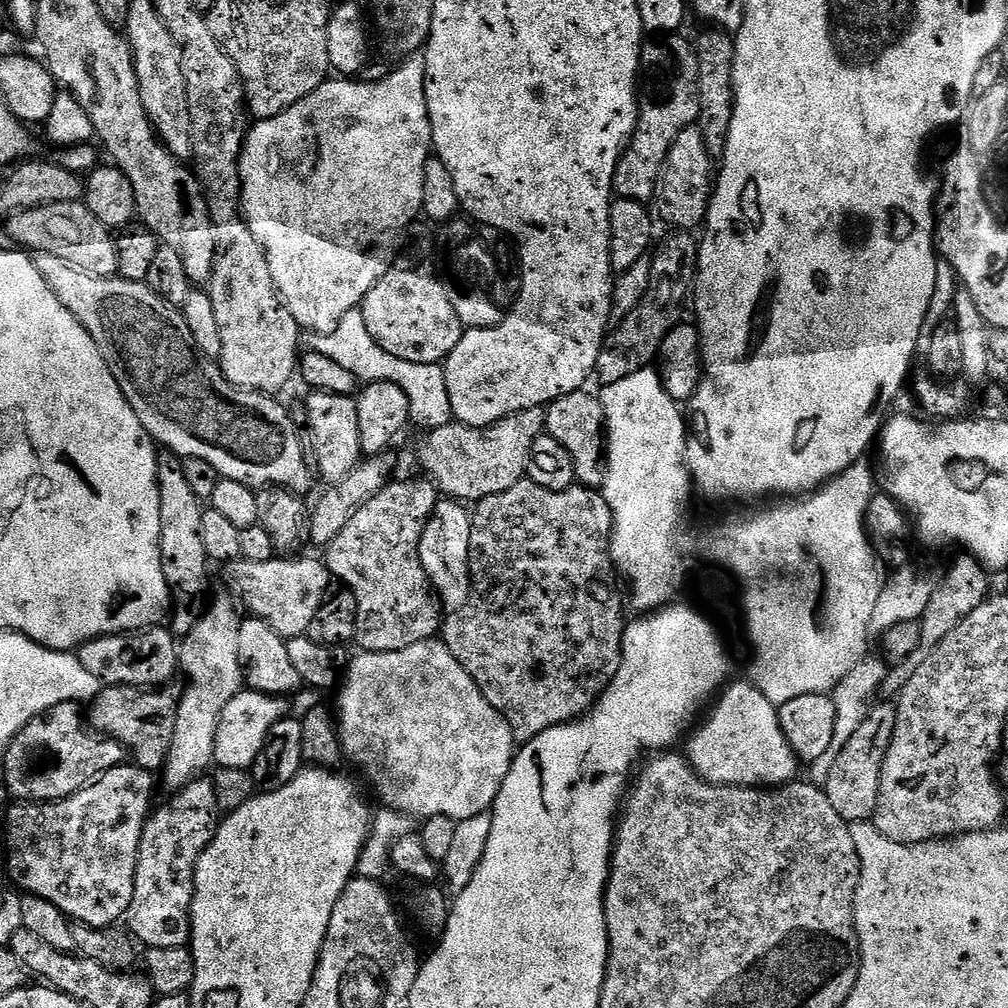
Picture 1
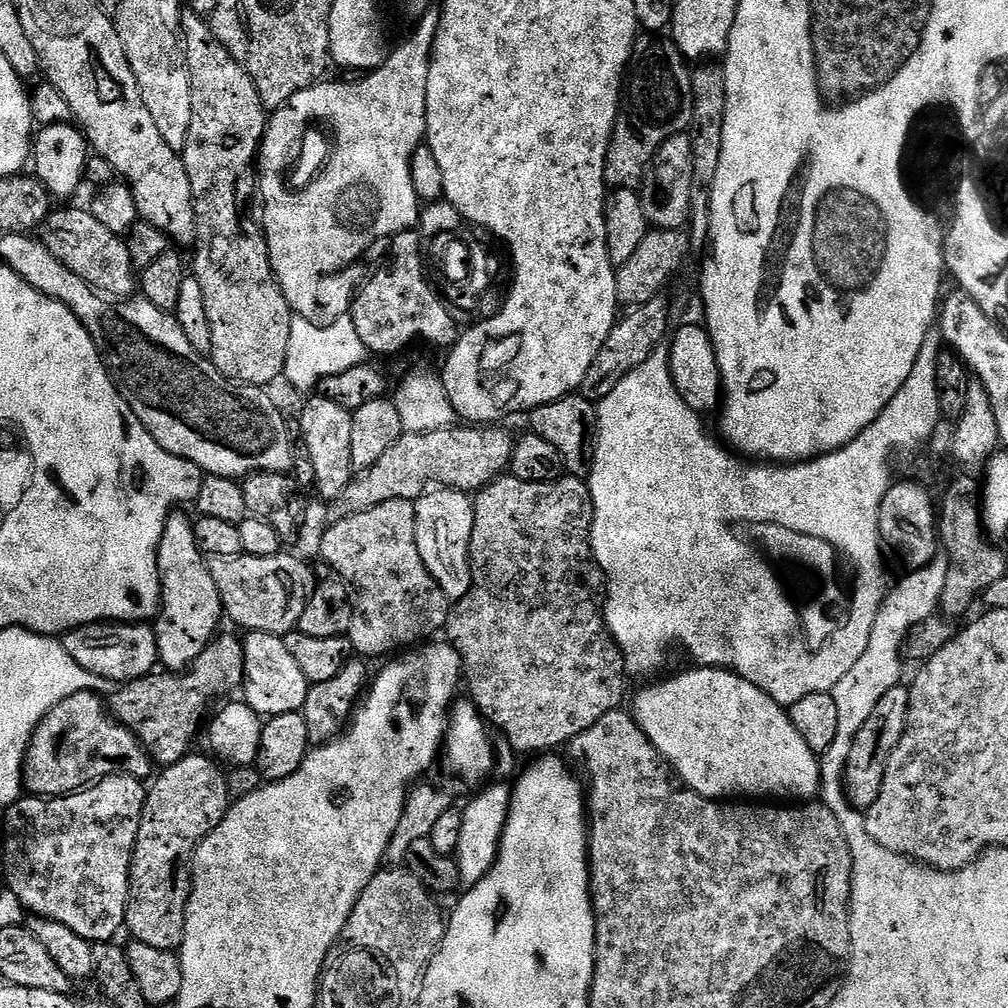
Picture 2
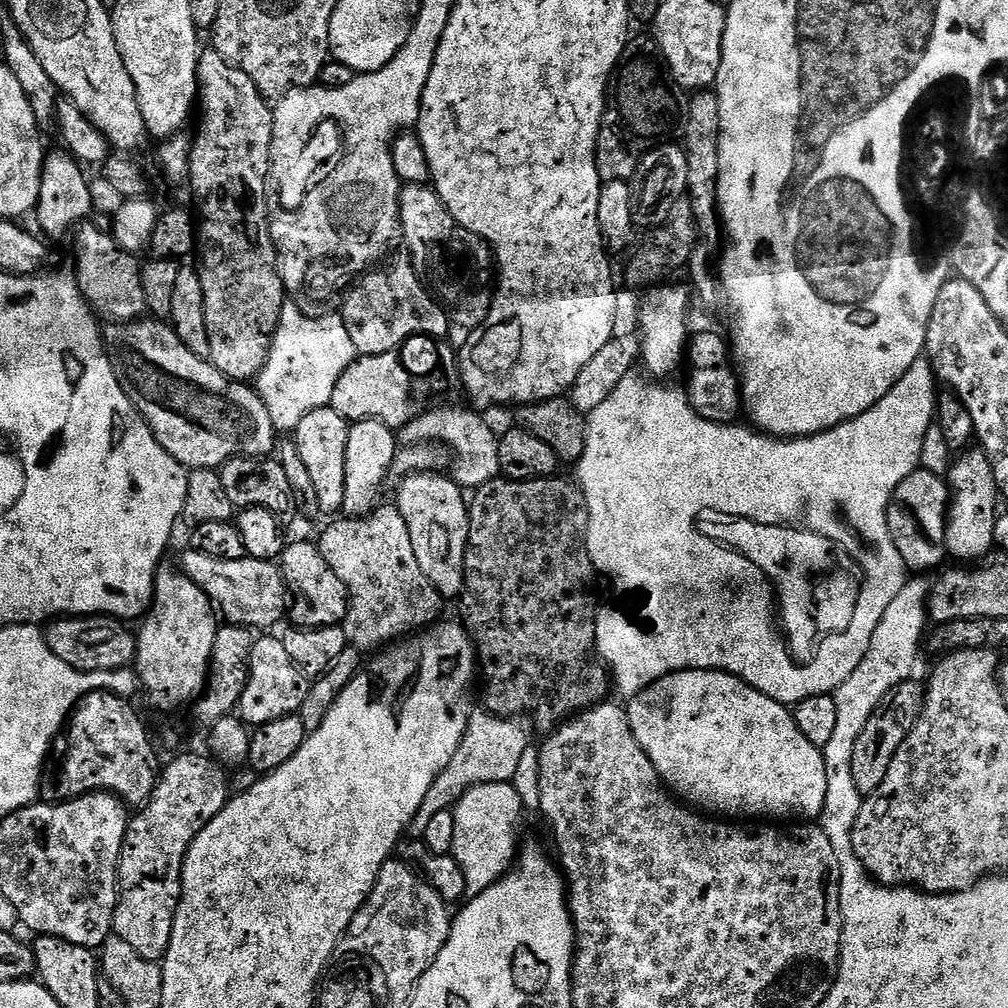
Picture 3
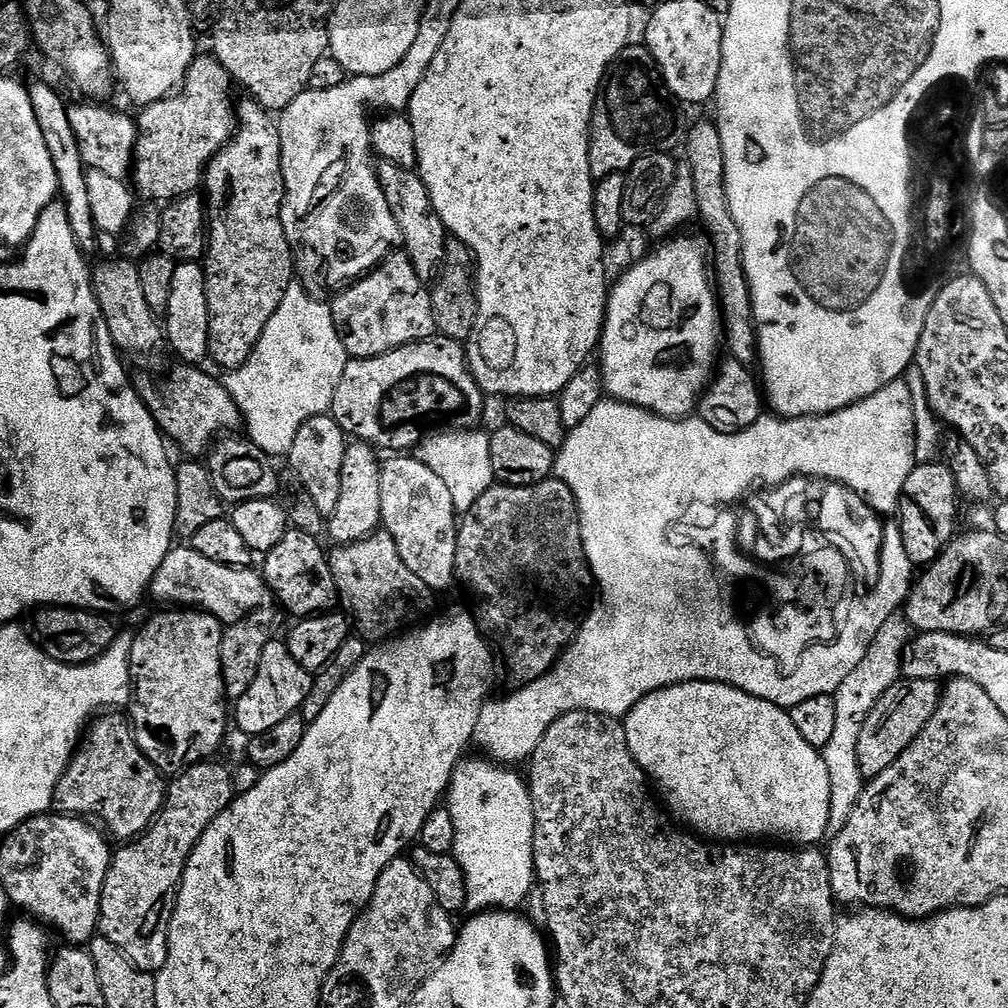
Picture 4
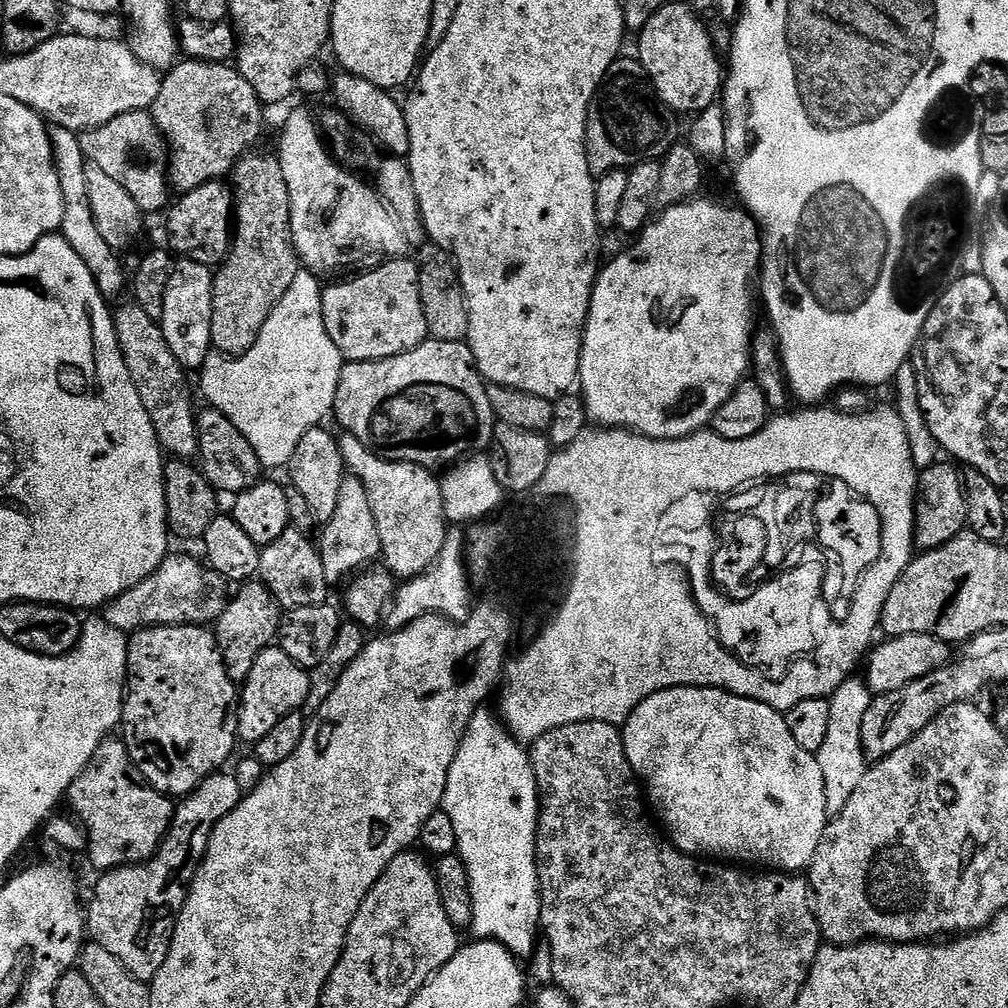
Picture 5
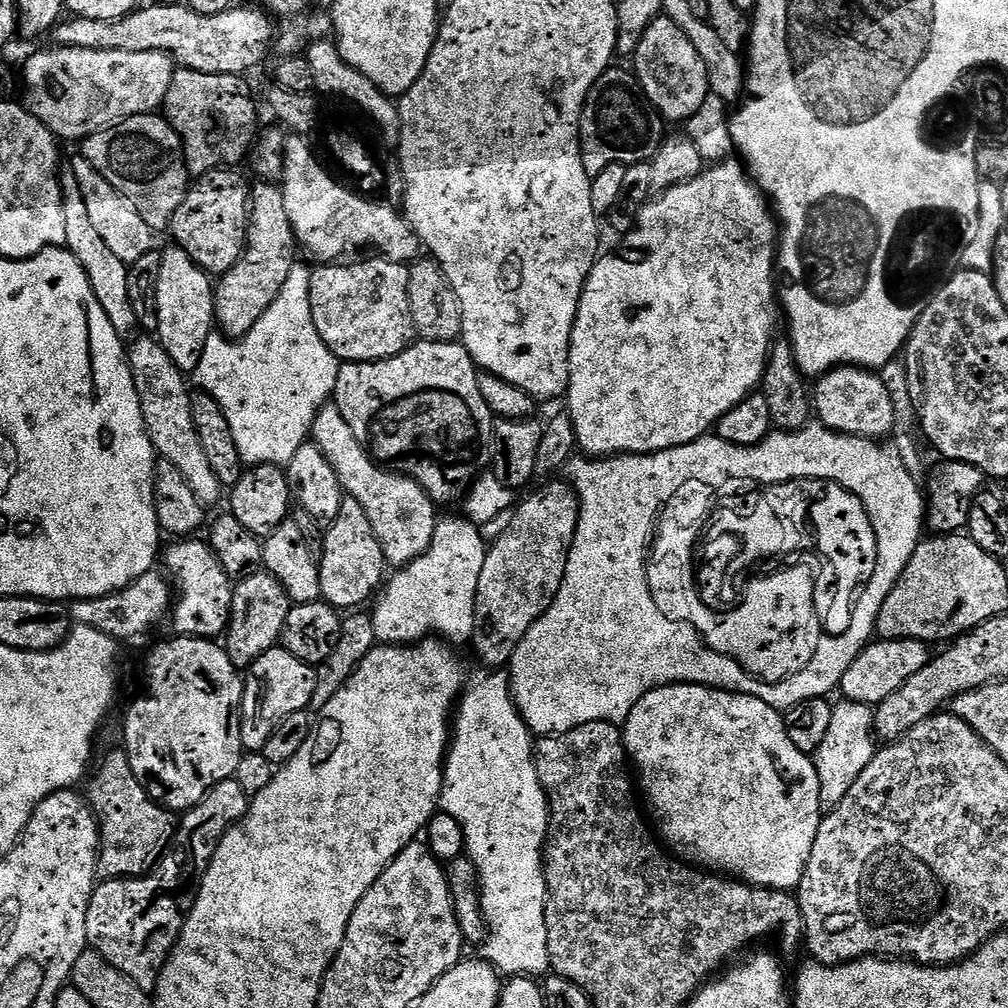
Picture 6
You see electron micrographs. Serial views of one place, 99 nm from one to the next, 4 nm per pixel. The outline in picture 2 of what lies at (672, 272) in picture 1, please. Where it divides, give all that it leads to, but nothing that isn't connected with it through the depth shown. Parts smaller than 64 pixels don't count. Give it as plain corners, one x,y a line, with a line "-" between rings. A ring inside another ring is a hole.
658,295
650,302
633,307
629,311
632,313
625,320
623,317
612,328
612,333
606,338
602,350
598,350
598,358
594,358
590,370
586,370
586,378
578,389
579,395
593,402
604,400
606,394
610,394
610,390
618,386
623,376
642,366
642,362
646,362
646,358
650,358
650,354
654,354
654,350
665,343
670,327
668,328
668,304
664,299
663,295

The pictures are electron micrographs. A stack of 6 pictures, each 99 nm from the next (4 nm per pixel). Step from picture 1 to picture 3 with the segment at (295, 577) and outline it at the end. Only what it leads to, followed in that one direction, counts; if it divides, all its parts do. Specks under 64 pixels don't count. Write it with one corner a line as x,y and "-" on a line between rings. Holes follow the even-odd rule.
188,550
188,553
185,554
184,556
184,564
182,563
182,570
184,571
184,573
191,578
192,581
195,582
195,584
197,586
199,586
199,588
207,595
210,597
210,599
213,602
213,605
215,605
215,607
218,609
219,615
221,617
224,616
227,621
227,623
229,625
232,626
239,626
242,628
247,628
249,630
257,630
256,628
264,628
264,629
260,629
260,630
272,630
272,627
275,626
276,623
279,622
280,619
283,618
285,619
286,613
289,611
290,608
290,588
289,585
286,583
286,576
284,573
284,576
282,573
280,573
280,571
282,571
281,565
279,563
270,561
270,560
254,560
251,558
245,558
242,560
219,560
218,558
210,558
209,556
207,556
206,554
202,554
201,552
197,552
195,550

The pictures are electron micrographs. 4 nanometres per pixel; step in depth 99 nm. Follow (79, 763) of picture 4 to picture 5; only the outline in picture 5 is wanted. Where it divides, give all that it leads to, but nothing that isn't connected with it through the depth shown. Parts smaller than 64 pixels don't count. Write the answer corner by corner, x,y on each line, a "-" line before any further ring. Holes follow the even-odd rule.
120,738
106,739
94,750
94,758
74,778
66,800
76,811
75,819
86,829
90,848
92,844
92,864
100,874
151,860
168,835
174,815
173,801
144,779

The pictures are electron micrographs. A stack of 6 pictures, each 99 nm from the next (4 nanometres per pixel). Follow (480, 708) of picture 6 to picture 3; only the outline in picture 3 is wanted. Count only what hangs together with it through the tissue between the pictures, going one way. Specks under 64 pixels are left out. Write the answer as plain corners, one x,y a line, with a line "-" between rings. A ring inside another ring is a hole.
515,783
507,784
479,784
477,788
470,788
462,799
454,805
454,846
451,855
462,866
462,874
466,877
466,893
469,897
482,894
490,886
494,886
513,867
518,856
516,839
520,836
520,815
524,812
524,804
516,793

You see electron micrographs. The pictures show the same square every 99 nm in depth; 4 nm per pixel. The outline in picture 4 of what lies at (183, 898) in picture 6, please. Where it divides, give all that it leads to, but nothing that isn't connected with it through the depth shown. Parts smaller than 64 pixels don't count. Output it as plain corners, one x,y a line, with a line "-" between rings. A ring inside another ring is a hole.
216,762
185,768
167,785
160,815
141,836
115,849
106,886
102,886
99,935
114,942
143,972
155,974
166,962
168,931
190,854
210,822
234,799
231,771
212,763

